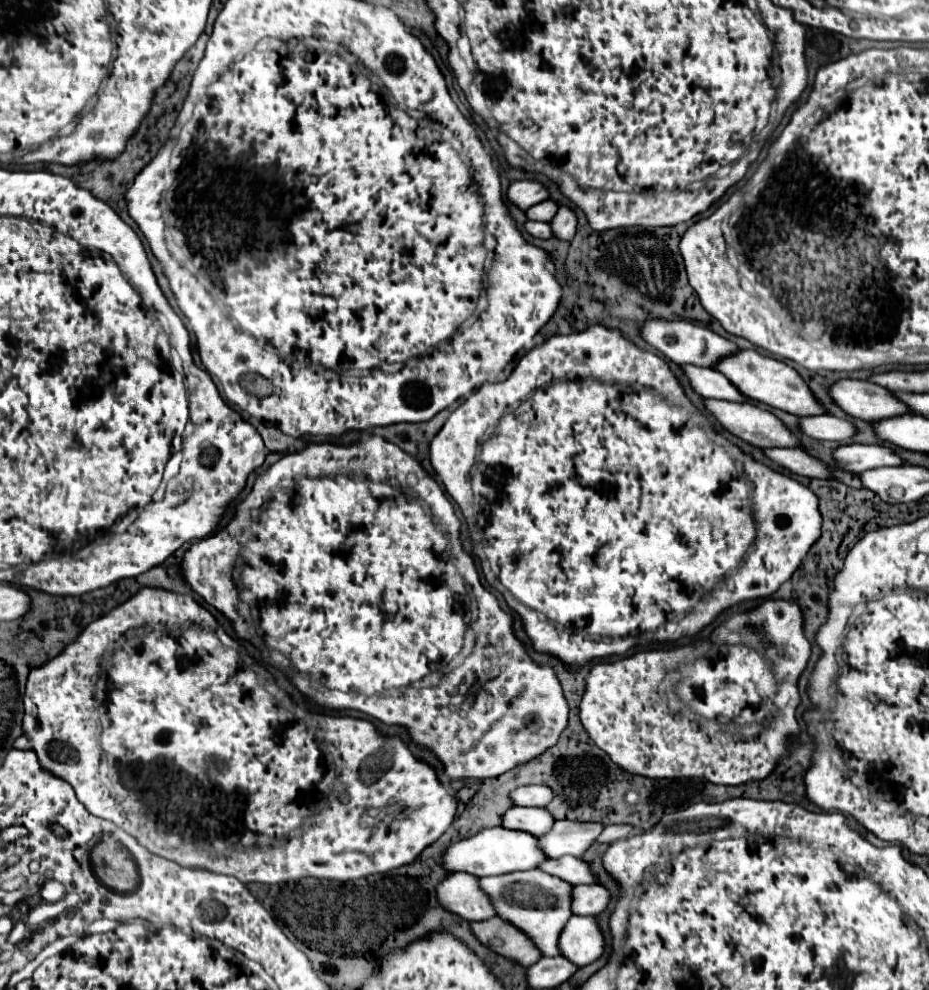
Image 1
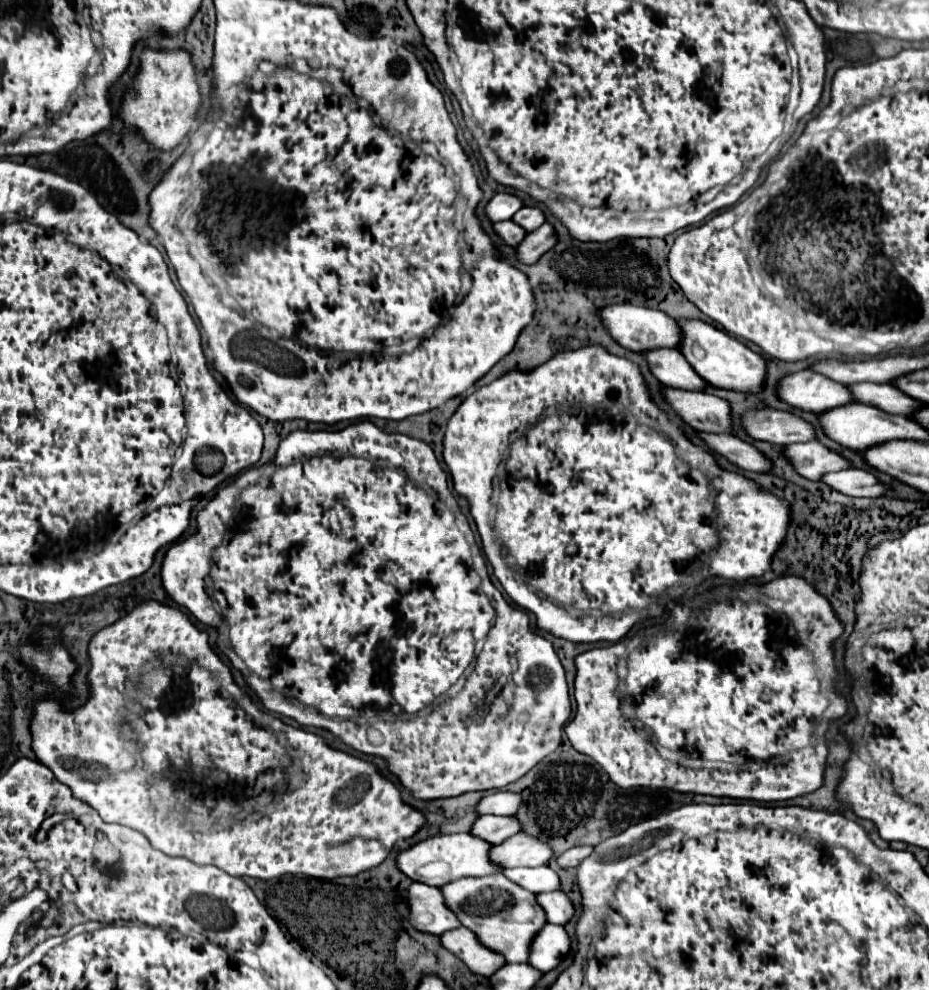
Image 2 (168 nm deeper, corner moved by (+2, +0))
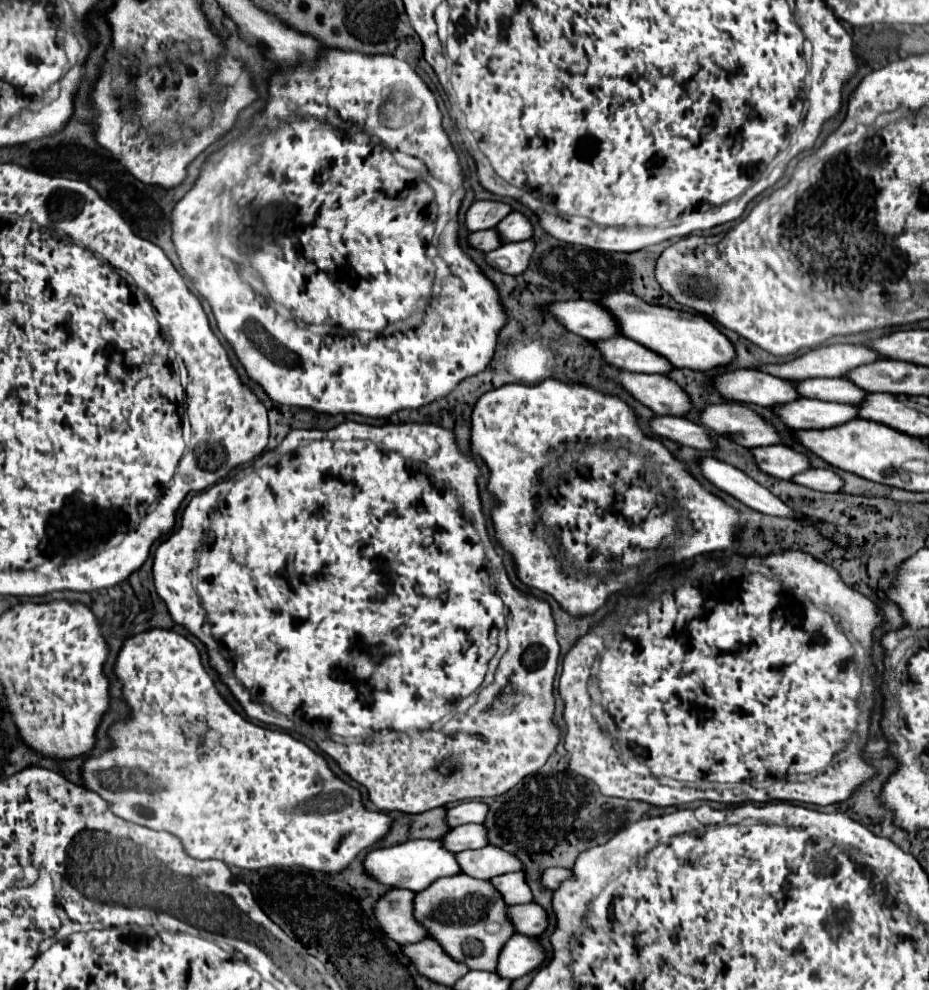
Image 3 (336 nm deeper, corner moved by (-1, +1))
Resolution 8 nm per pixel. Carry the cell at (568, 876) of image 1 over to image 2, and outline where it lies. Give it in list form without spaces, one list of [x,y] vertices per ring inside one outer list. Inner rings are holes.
[[[515,867],[515,869],[505,869],[505,877],[513,879],[521,887],[533,891],[533,893],[545,893],[545,891],[555,891],[561,889],[561,877],[549,867]]]

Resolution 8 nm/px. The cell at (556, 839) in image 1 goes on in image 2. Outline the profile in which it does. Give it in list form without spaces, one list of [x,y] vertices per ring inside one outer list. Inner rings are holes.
[[[517,833],[491,849],[491,859],[501,867],[539,867],[553,857],[553,851],[533,839],[533,835]]]

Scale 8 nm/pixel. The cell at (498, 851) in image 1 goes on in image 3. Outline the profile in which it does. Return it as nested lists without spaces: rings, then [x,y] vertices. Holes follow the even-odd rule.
[[[408,840],[408,842],[396,844],[396,846],[378,848],[378,850],[372,850],[364,858],[362,866],[364,866],[366,874],[372,880],[376,880],[378,884],[384,884],[390,888],[406,888],[412,892],[424,890],[438,878],[460,874],[460,866],[454,858],[454,852],[444,850],[440,840]]]

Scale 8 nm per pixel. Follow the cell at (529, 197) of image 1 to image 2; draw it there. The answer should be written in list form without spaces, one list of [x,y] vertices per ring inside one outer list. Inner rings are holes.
[[[497,193],[489,203],[487,203],[487,215],[493,223],[511,219],[519,209],[523,207],[523,201],[517,195],[511,193]]]

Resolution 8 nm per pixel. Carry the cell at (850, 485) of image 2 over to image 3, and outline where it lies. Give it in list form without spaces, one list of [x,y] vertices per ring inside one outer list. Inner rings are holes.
[[[808,468],[804,470],[804,474],[796,474],[796,478],[792,478],[794,484],[806,486],[810,490],[818,490],[818,492],[838,492],[842,488],[842,478],[836,476],[830,470],[814,470]]]

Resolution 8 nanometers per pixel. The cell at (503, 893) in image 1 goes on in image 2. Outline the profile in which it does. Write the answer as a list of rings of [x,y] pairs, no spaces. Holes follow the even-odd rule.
[[[487,875],[487,877],[463,877],[453,883],[441,887],[449,909],[461,919],[463,927],[475,931],[481,943],[493,951],[505,955],[507,963],[527,963],[529,961],[529,943],[533,943],[533,935],[545,927],[545,911],[537,903],[537,895],[533,891],[525,891],[525,887],[517,887],[505,875]]]

